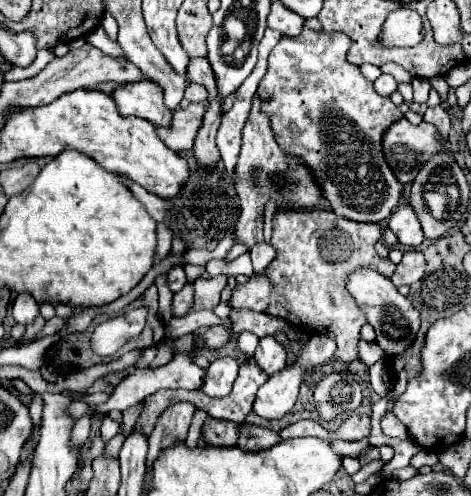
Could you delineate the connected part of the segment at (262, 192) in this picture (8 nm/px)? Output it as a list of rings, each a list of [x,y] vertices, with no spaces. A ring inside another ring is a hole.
[[[253,95],[251,111],[241,137],[241,155],[235,167],[237,193],[241,199],[241,217],[235,229],[235,243],[247,245],[249,251],[255,243],[263,241],[263,207],[269,199],[275,199],[279,205],[289,205],[297,209],[311,209],[323,203],[323,197],[319,195],[319,187],[315,187],[315,179],[311,179],[311,173],[303,165],[297,165],[293,159],[287,159],[287,155],[283,155],[283,151],[279,149],[271,131],[271,119],[261,109],[261,103],[263,101],[259,99],[259,95]]]

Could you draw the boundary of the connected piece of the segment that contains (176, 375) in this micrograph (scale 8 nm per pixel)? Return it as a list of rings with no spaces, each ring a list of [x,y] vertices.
[[[177,353],[171,363],[163,365],[159,369],[149,369],[147,367],[147,369],[141,369],[141,371],[135,371],[133,375],[129,375],[125,381],[121,381],[117,385],[117,389],[113,391],[113,395],[105,403],[101,403],[101,407],[103,407],[103,413],[111,411],[111,409],[125,411],[127,407],[137,405],[139,401],[143,401],[147,395],[155,393],[157,389],[189,389],[189,391],[201,389],[203,379],[205,379],[205,371],[201,367],[197,367],[195,363],[189,361],[189,353]]]

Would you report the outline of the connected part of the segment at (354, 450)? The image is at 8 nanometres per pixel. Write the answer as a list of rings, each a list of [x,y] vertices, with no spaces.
[[[367,439],[355,441],[355,443],[347,443],[347,441],[331,441],[331,447],[335,453],[339,453],[341,457],[353,457],[357,459],[361,455],[361,451],[367,447]]]

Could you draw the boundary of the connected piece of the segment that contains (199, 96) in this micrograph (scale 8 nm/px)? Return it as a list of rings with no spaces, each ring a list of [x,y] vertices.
[[[191,83],[191,85],[187,85],[183,99],[189,101],[189,103],[193,103],[193,101],[205,101],[207,99],[207,89],[203,85]]]

